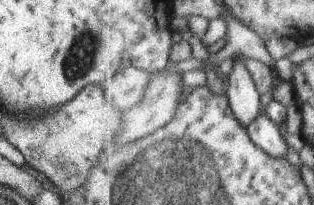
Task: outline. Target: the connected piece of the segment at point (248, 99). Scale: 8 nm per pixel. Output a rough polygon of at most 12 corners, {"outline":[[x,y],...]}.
{"outline":[[235,58],[226,90],[246,127],[265,111],[267,98]]}

